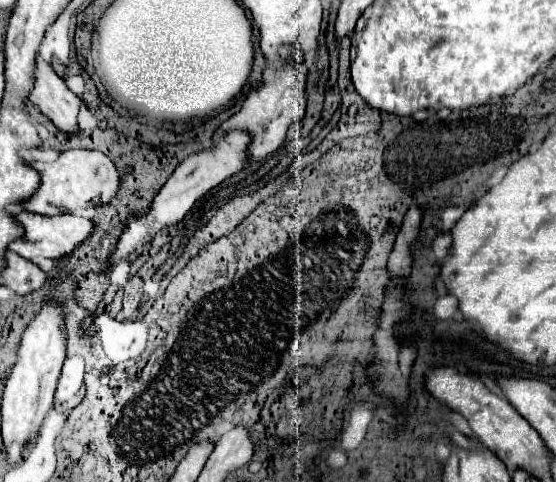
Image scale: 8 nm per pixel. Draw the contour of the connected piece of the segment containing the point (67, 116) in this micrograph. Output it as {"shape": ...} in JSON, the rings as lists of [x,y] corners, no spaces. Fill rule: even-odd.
{"shape":[[[40,55],[36,57],[36,69],[34,69],[34,87],[28,95],[28,99],[54,121],[54,125],[60,131],[76,133],[78,131],[78,111],[82,105],[82,99],[76,97],[64,81],[54,73],[52,65],[46,63]]]}

